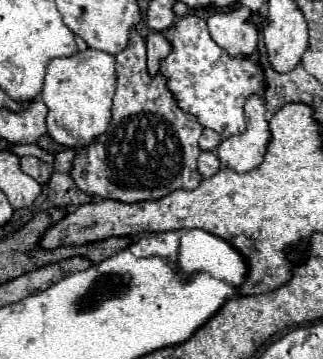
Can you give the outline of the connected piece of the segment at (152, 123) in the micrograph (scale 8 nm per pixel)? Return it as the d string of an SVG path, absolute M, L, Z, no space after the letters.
M131 29L127 47L115 55L117 84L113 97L113 121L107 133L101 135L89 149L83 149L79 153L79 159L75 157L73 161L71 177L75 177L79 189L83 189L89 195L113 197L123 203L137 203L145 199L165 197L177 189L195 189L201 183L201 175L197 171L197 157L201 151L197 141L201 137L203 127L195 121L195 117L183 113L175 105L175 99L171 97L171 91L167 89L167 81L163 81L163 75L149 77L145 61L145 39L141 39L141 35L135 29Z

